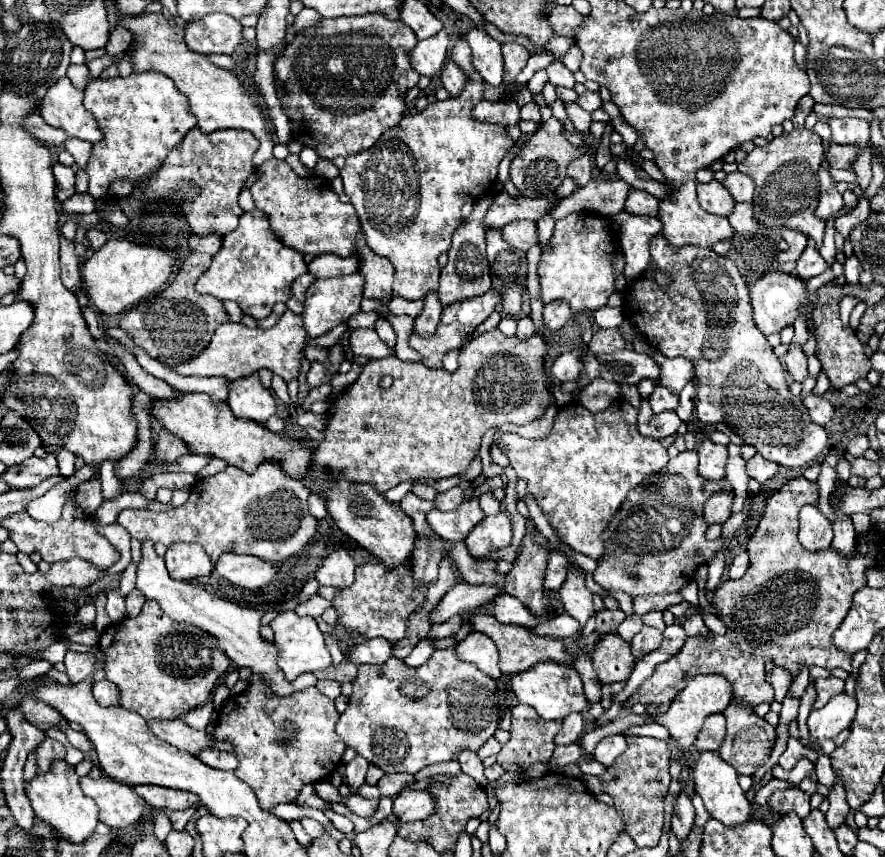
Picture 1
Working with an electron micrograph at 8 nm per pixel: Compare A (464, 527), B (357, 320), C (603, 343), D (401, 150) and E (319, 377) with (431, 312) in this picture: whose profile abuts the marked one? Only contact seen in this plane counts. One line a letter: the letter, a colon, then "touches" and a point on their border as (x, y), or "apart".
A: apart
B: apart
C: apart
D: touches (429, 292)
E: apart

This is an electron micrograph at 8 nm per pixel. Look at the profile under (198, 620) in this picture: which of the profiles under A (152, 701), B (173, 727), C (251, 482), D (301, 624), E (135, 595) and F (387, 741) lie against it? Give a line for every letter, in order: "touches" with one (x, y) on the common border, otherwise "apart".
A: touches (194, 627)
B: apart
C: touches (148, 539)
D: touches (281, 669)
E: touches (141, 592)
F: apart

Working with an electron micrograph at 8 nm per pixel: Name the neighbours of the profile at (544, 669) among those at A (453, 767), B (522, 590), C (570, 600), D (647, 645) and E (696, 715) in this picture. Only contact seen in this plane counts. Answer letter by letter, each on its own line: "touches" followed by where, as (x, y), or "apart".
A: apart
B: apart
C: apart
D: apart
E: apart

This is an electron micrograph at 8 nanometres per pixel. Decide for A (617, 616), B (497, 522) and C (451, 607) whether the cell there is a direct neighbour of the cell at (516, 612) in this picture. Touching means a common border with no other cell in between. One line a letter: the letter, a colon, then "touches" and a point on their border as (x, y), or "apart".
A: apart
B: apart
C: touches (495, 597)

